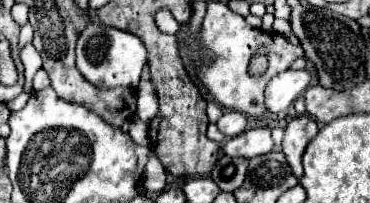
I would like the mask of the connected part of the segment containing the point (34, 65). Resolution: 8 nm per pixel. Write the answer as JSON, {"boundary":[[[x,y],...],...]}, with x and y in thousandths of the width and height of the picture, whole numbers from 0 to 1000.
{"boundary":[[[76,212],[57,246],[54,286],[65,320],[65,448],[81,463],[89,448],[86,399],[92,369],[108,335],[114,335],[114,291],[86,212]]]}

